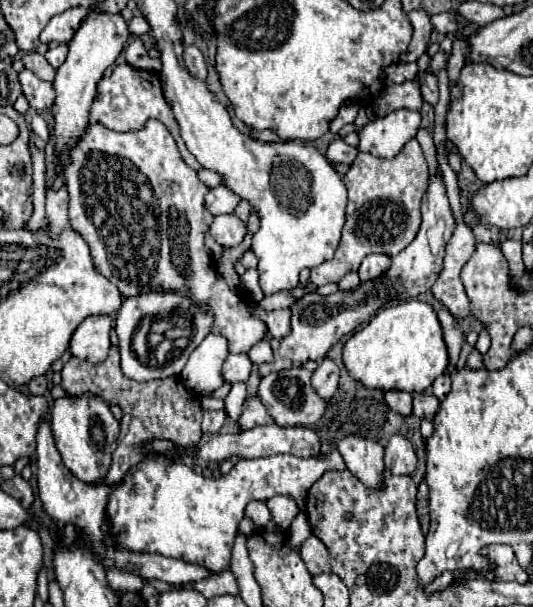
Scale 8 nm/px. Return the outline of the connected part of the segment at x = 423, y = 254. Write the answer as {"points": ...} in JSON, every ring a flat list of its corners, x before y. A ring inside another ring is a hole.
{"points":[[430,175,428,191,424,193,424,199,422,199,422,225,420,225,420,231,414,237,414,241,406,249,402,249,396,257,392,257,392,267,378,279,360,283,356,289,350,289,350,291,336,291,334,295,328,295,328,297,310,293,310,295,304,295,302,299,298,299,292,307,292,331,288,337,282,339,280,349,274,353,274,361,260,365,260,377,268,375,272,371,278,371,278,369,298,367,308,359,314,359,314,361,324,359,326,353,330,351,330,347,340,337,344,337,346,333,360,327,384,305,388,305,392,301,416,299,420,293,426,293,438,279,438,273,442,271,444,249,454,233,454,227,456,227,456,219,452,215,452,209,450,209,448,197,446,197,444,179,442,179,442,175],[438,223,444,223,446,227,440,229],[430,239,440,239,440,251,436,255,432,253]]}

